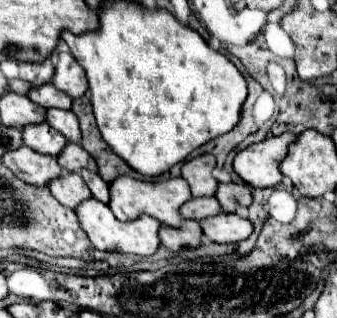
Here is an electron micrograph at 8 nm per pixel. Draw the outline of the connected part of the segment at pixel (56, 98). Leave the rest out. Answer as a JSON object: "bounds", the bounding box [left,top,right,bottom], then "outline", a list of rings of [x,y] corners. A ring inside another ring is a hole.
{"bounds":[27,82,71,108],"outline":[[[51,82],[49,84],[41,84],[39,88],[31,88],[27,94],[35,104],[43,106],[43,108],[71,108],[71,98],[67,94],[63,94],[61,90],[57,90]]]}

